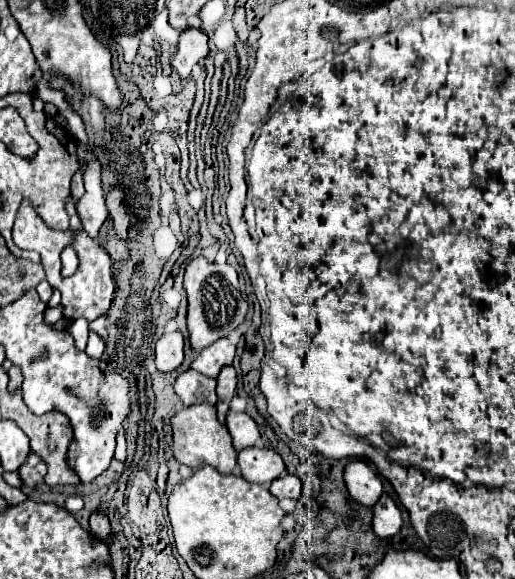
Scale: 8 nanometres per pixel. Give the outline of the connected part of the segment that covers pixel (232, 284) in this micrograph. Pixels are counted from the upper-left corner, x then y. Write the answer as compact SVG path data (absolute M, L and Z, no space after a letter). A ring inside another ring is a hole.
M196 257L184 271L184 289L188 295L188 339L194 351L202 351L208 343L218 341L236 329L248 311L248 303L240 293L238 273L234 267L208 263L204 257Z

